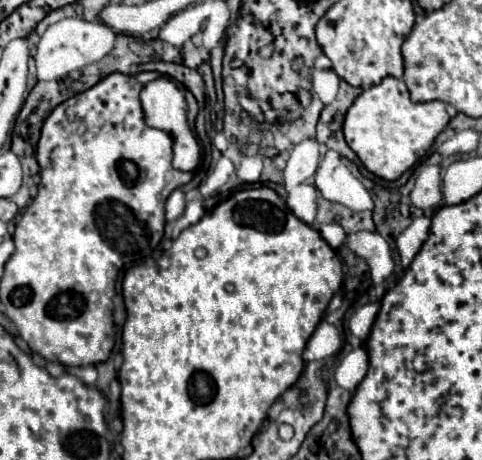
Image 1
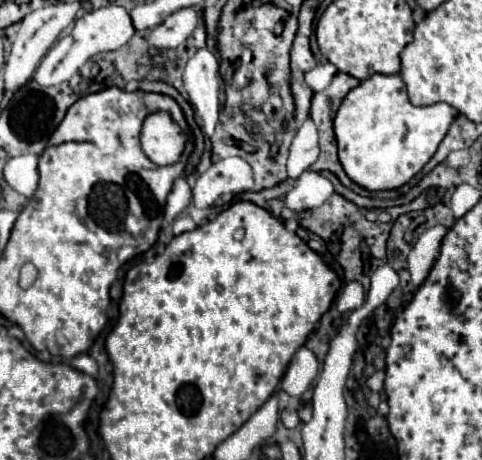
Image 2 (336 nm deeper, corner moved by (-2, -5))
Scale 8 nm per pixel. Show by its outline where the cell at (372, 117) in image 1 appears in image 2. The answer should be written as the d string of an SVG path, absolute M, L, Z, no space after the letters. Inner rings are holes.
M374 74L372 78L360 82L348 96L342 100L338 114L334 118L334 134L338 140L338 158L346 170L346 174L360 184L362 188L376 192L376 190L394 190L406 184L414 174L418 174L424 164L434 156L438 144L446 136L456 112L450 104L438 102L432 106L412 106L408 100L406 84L398 74Z

